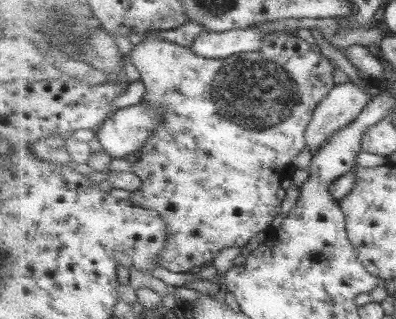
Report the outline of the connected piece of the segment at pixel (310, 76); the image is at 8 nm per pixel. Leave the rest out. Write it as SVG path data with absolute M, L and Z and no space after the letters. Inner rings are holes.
M155 31L147 33L145 41L135 46L132 51L132 57L128 59L141 73L143 83L147 85L147 96L145 103L151 103L157 113L161 113L164 119L164 125L161 125L152 136L152 139L142 149L139 154L139 160L133 164L133 171L143 179L143 188L137 190L129 199L143 207L143 209L153 209L161 213L168 222L169 230L168 243L165 246L165 253L161 256L161 264L166 270L176 273L191 273L195 267L205 267L211 264L213 259L227 247L246 247L253 237L264 235L272 229L273 221L283 213L282 200L279 199L279 191L283 185L283 179L293 172L293 161L307 149L308 145L308 127L312 124L317 109L321 102L337 87L335 81L335 69L337 65L323 55L319 45L311 44L309 41L294 35L294 33L275 32L265 38L265 44L262 49L253 53L241 53L227 59L215 59L200 57L187 47L181 47L174 42L159 39Z

